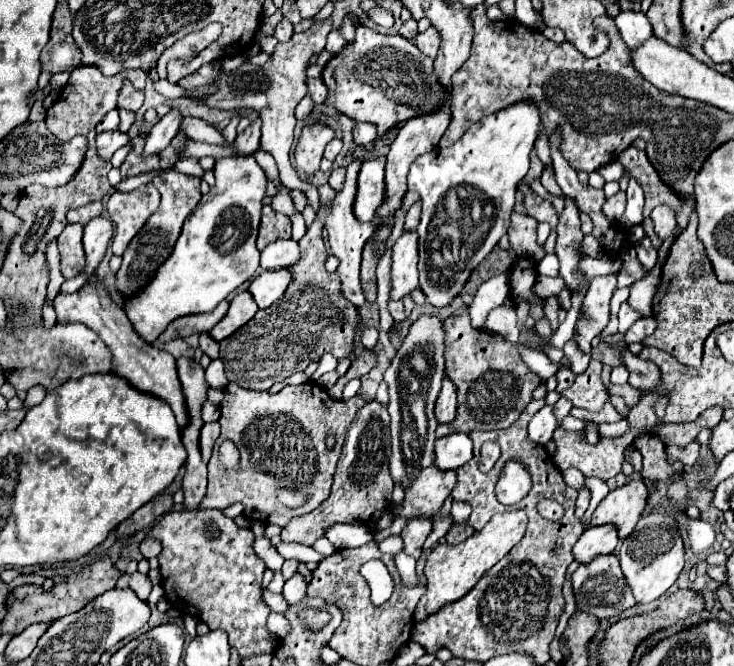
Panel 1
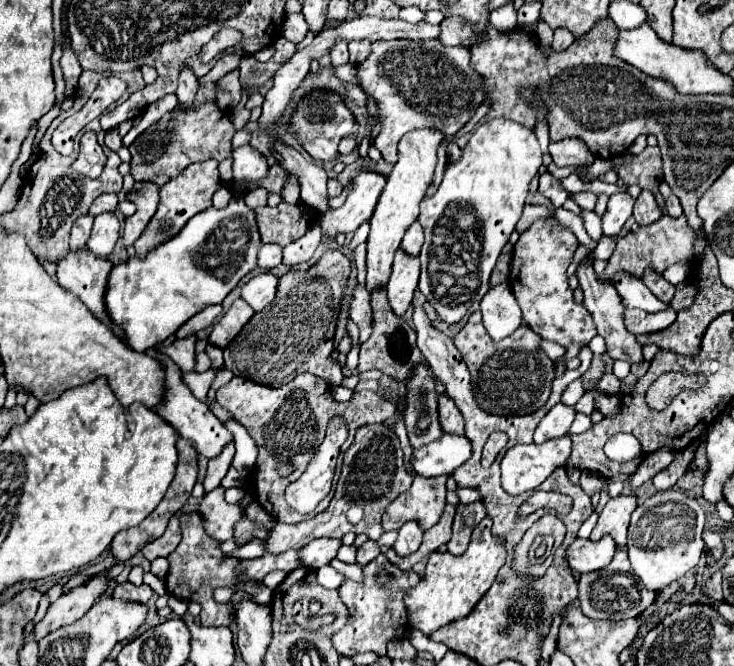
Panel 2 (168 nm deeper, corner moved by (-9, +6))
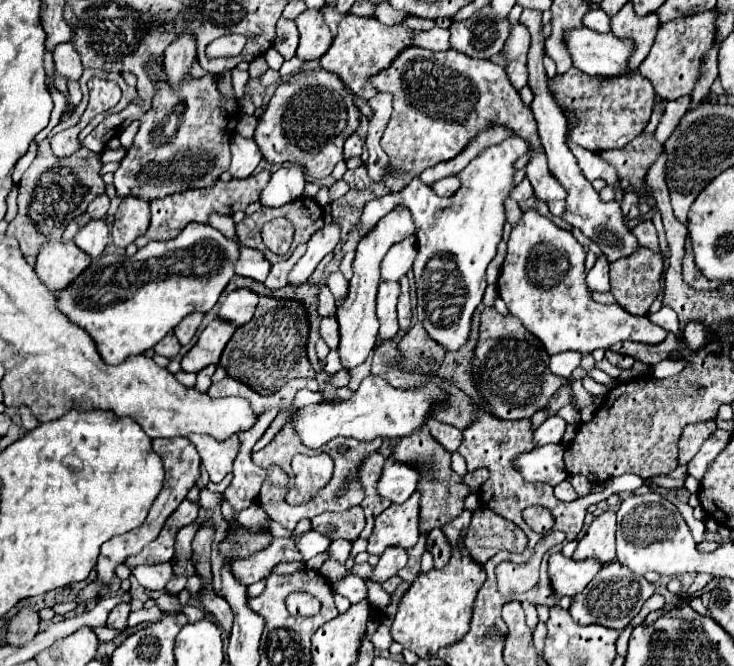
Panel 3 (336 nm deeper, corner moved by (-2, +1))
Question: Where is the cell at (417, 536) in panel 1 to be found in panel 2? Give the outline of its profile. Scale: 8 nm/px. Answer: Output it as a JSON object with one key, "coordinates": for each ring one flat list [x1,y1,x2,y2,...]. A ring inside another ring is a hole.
{"coordinates":[[409,521,399,531,397,541,393,543,393,551,399,557,407,557,419,549,421,541,423,541,423,529,417,529,417,525,413,525,413,521]]}

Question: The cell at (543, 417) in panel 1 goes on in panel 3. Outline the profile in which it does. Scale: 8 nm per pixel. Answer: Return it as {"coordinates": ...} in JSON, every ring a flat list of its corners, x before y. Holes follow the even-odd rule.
{"coordinates":[[550,416,546,422,542,422,536,428,536,432,534,432,534,444,536,446,544,446,544,444,560,442,562,434,564,434,564,426,566,426,566,422,560,416]]}

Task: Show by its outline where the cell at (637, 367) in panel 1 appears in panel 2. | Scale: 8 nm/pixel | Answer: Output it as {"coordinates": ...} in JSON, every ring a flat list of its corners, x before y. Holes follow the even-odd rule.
{"coordinates":[[585,261,583,265,577,267,577,275,579,275,579,287,583,289,585,293,585,301,583,305,587,307,587,311,591,313,595,325,597,325,597,331,599,335,605,339,607,343,607,353,611,359,621,359,621,361,627,361,627,363,641,363,643,361,643,355,641,355,641,345,637,343,635,335,629,333,621,321,621,313,625,311,625,305,619,297,619,293,615,291,615,287,611,283,599,283,597,281,597,275,593,271,593,261]]}

